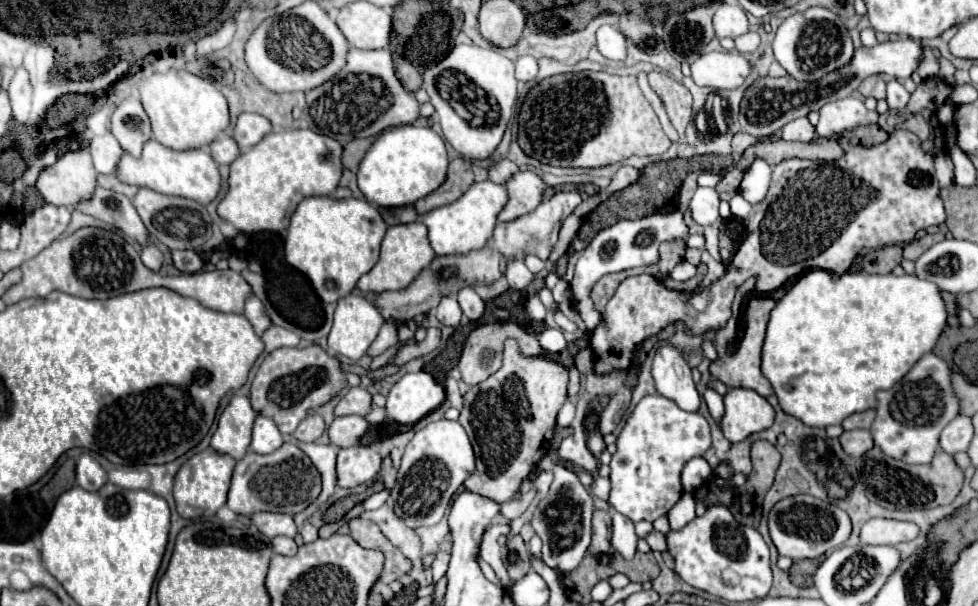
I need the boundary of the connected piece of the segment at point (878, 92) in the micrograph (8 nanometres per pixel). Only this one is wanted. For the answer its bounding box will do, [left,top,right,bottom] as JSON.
[858,75,886,99]

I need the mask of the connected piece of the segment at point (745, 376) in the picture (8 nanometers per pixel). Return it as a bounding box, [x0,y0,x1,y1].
[710,297,776,397]

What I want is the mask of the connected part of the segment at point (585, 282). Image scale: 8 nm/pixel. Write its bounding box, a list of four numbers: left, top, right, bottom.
[570,211,688,331]

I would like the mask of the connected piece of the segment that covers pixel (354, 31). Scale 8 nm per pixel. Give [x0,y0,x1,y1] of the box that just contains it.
[336,1,392,49]

